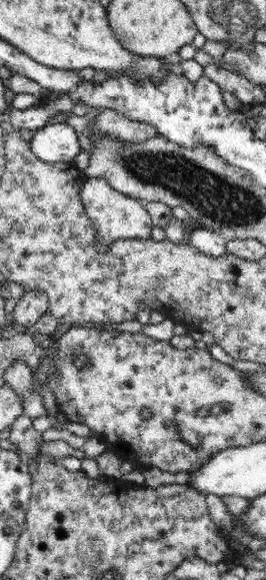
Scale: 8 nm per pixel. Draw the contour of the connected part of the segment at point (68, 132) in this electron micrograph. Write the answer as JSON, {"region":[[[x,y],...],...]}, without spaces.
{"region":[[[65,119],[56,120],[33,131],[29,147],[38,159],[48,163],[74,163],[82,151],[77,140],[77,132]]]}

